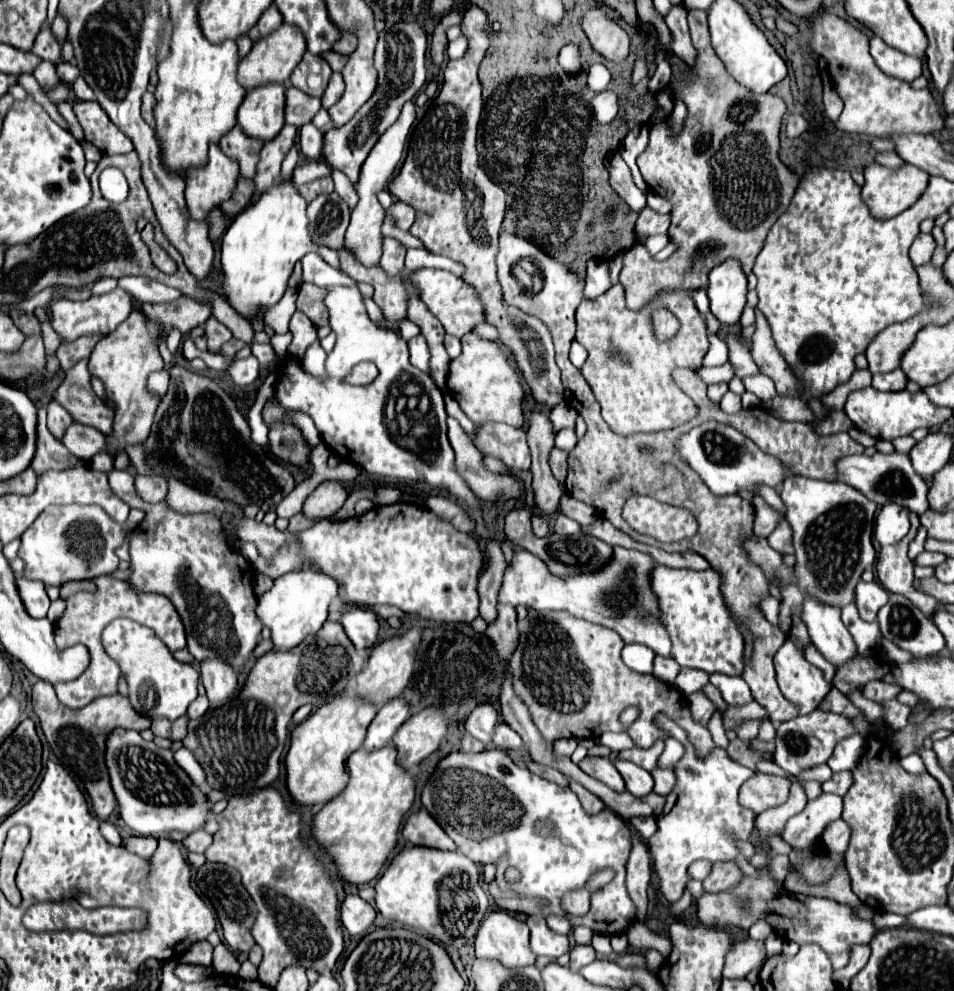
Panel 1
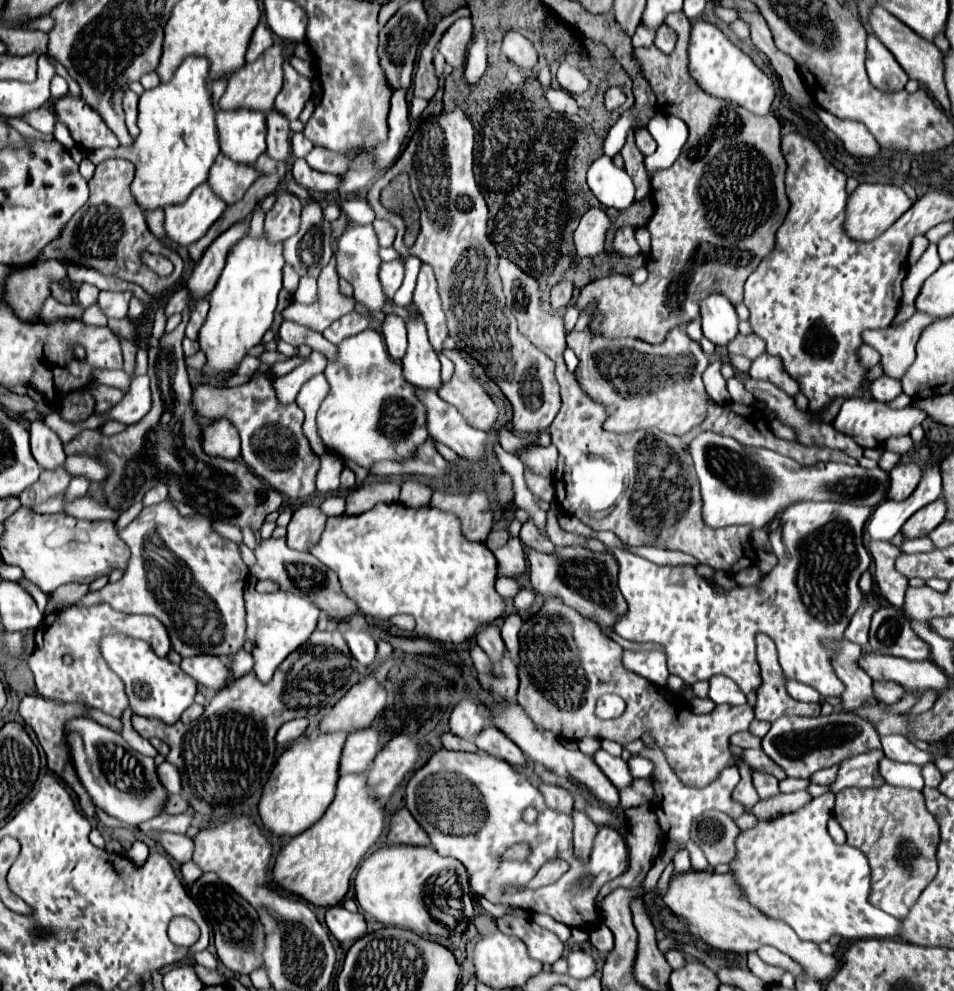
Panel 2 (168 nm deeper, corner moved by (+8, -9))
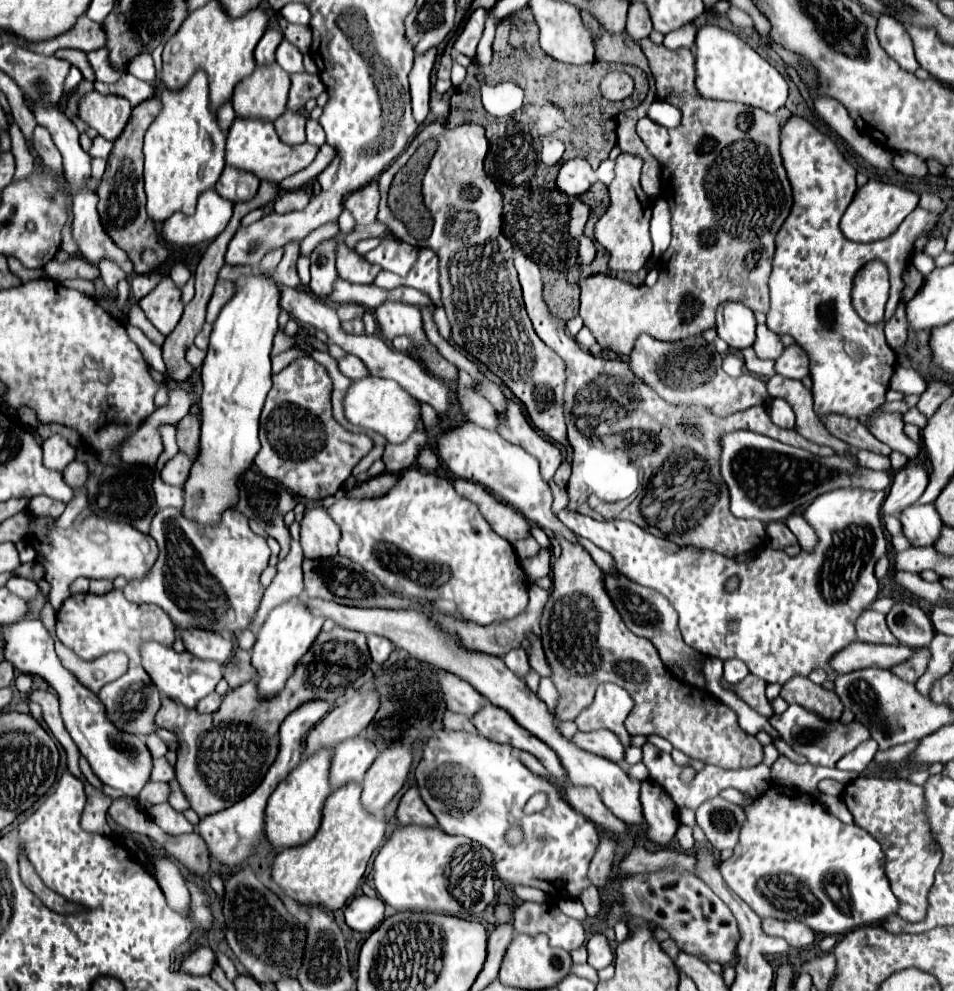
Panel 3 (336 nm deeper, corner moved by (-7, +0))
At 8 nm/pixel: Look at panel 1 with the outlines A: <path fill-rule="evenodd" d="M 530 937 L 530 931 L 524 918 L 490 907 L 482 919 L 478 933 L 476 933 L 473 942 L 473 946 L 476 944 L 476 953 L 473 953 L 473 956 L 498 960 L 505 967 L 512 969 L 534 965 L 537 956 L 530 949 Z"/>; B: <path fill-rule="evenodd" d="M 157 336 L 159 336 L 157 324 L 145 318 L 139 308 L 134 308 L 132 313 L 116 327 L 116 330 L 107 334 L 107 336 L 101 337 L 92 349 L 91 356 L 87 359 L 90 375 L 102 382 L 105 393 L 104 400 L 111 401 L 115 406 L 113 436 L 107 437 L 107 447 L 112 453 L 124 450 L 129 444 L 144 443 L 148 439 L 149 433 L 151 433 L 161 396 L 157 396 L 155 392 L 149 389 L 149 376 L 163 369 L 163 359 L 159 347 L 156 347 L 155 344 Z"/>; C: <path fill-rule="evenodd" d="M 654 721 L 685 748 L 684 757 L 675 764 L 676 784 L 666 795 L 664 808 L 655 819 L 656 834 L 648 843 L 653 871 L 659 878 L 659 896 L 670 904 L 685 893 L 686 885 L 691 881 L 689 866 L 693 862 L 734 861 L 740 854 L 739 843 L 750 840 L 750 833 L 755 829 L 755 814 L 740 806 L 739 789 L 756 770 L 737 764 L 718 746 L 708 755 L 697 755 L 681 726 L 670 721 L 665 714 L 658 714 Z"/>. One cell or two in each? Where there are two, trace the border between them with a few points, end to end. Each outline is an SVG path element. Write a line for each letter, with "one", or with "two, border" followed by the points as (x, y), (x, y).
A: one
B: one
C: one

